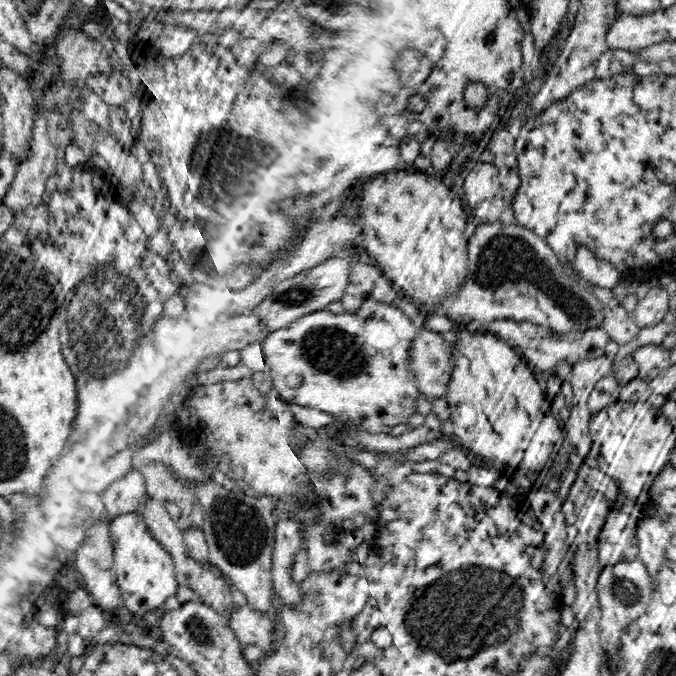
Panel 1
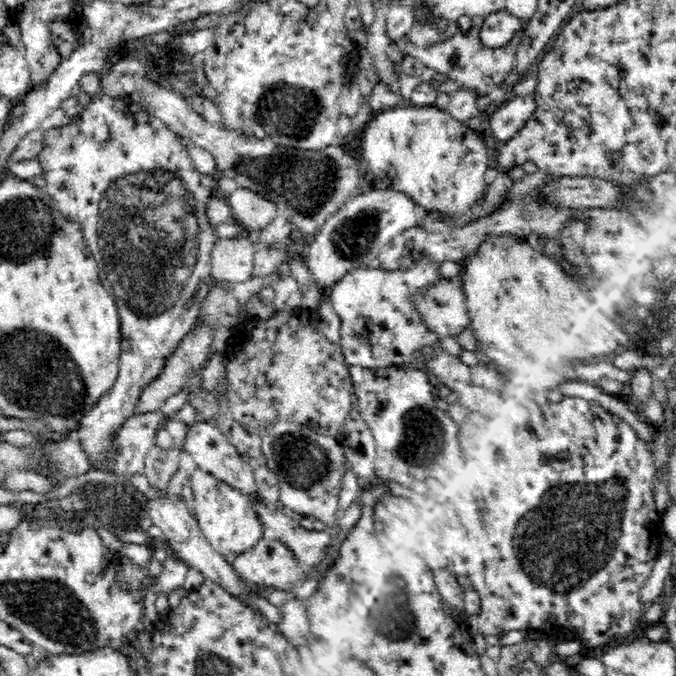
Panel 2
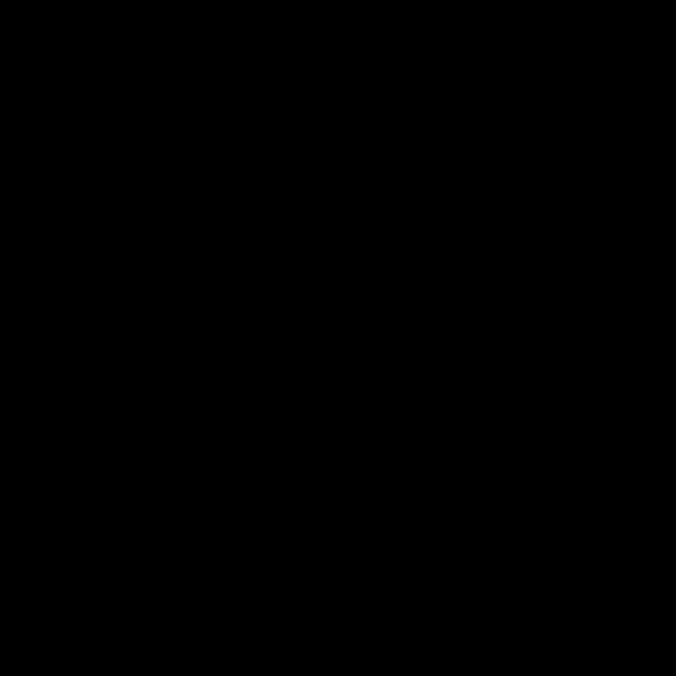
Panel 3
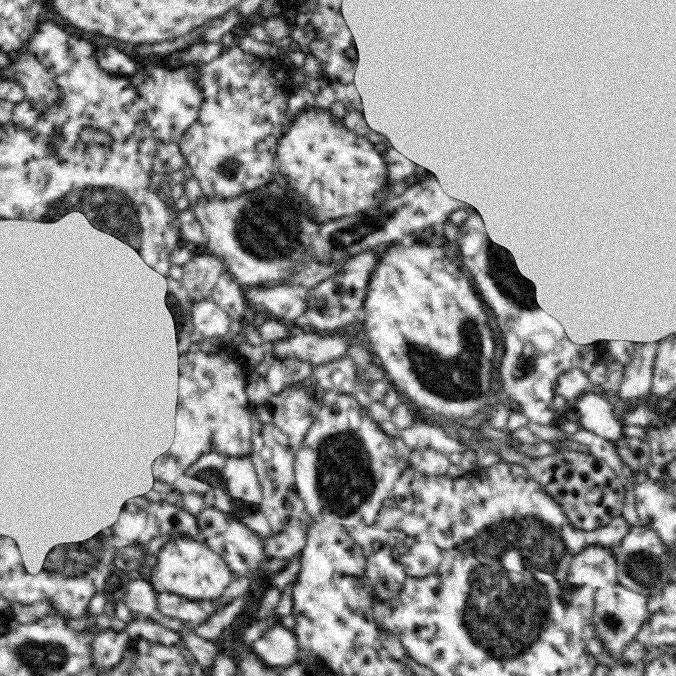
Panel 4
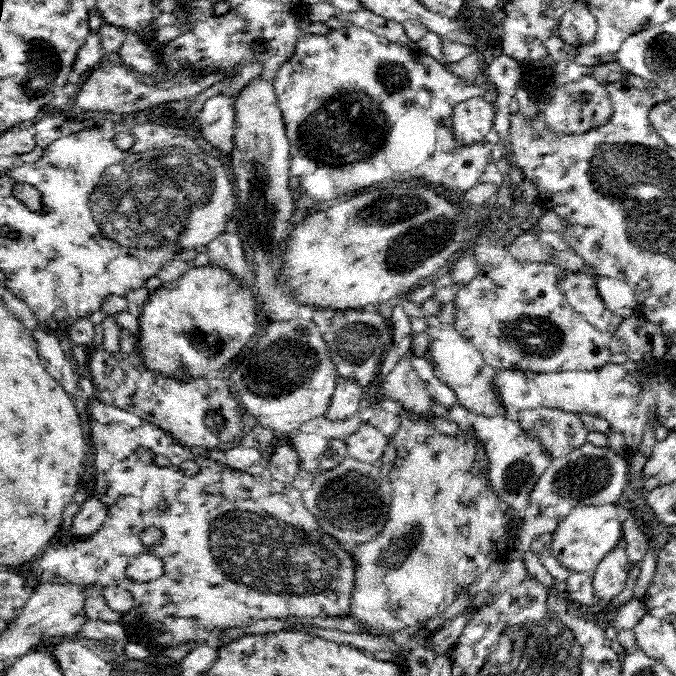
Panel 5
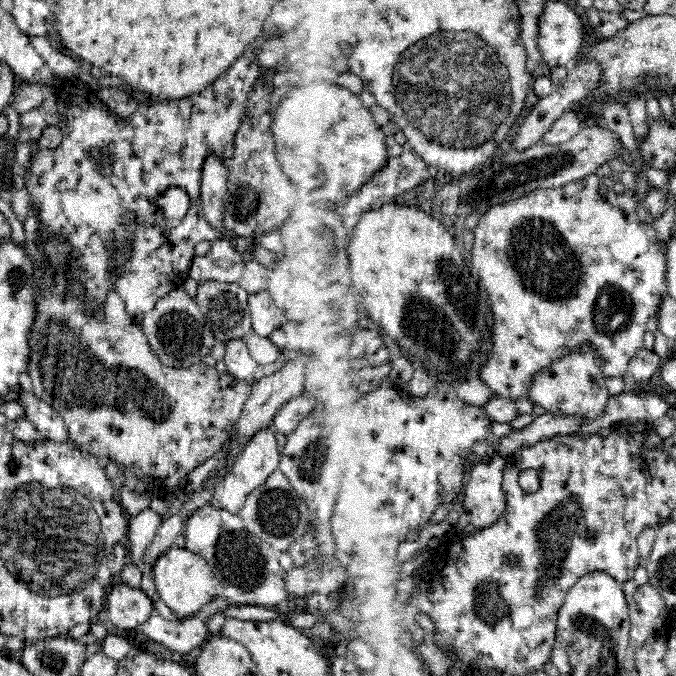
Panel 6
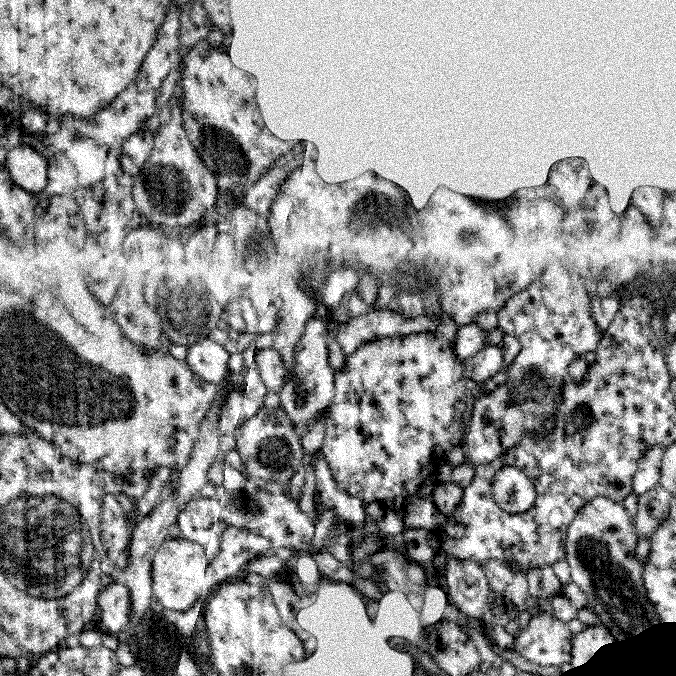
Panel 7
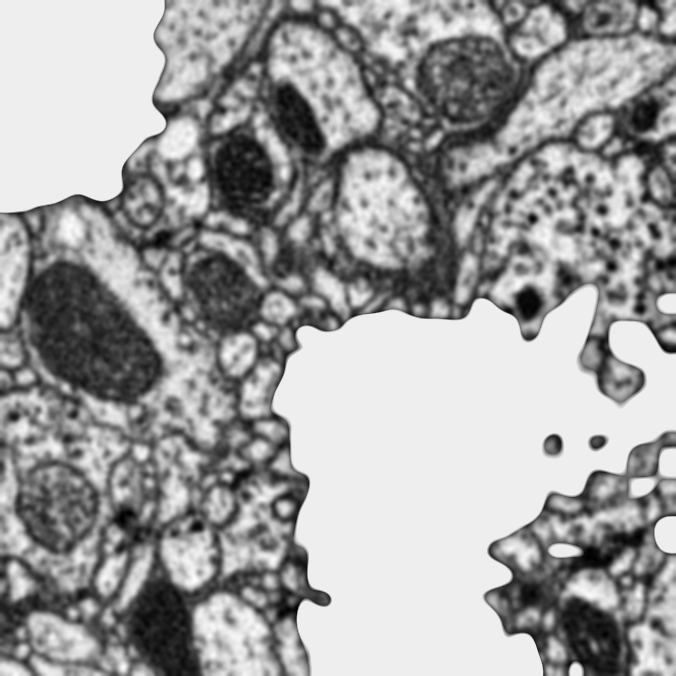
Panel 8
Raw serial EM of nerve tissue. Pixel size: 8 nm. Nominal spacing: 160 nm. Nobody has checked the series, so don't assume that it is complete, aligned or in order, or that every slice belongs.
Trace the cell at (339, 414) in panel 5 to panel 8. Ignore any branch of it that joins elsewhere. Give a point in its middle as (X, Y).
(247, 255)

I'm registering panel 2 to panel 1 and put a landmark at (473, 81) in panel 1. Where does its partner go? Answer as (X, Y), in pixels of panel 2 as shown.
(486, 20)

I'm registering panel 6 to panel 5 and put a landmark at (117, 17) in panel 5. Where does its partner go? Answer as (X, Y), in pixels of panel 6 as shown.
(650, 26)

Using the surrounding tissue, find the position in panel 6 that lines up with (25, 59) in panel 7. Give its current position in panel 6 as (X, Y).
(113, 57)

